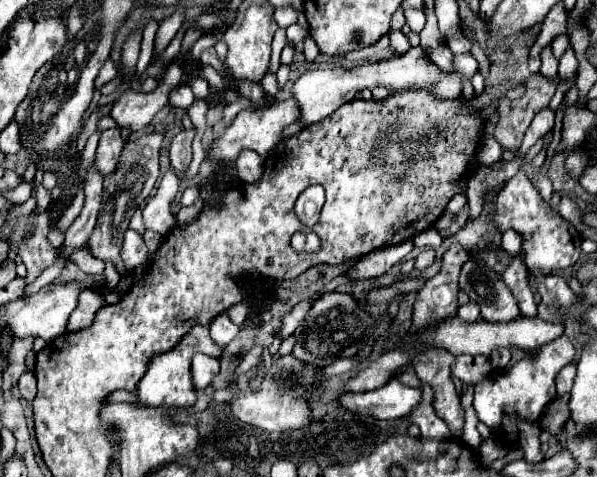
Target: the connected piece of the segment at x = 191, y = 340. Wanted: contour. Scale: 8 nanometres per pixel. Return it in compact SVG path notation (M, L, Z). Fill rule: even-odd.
M192 328L180 340L178 348L172 348L170 352L158 354L158 356L154 356L154 360L150 360L150 368L138 384L140 402L148 408L160 408L160 406L164 406L164 408L172 408L172 406L186 408L186 406L194 406L196 404L196 390L194 390L194 384L192 384L190 362L192 362L192 356L196 352L208 354L212 358L222 358L222 348L212 342L208 328Z

